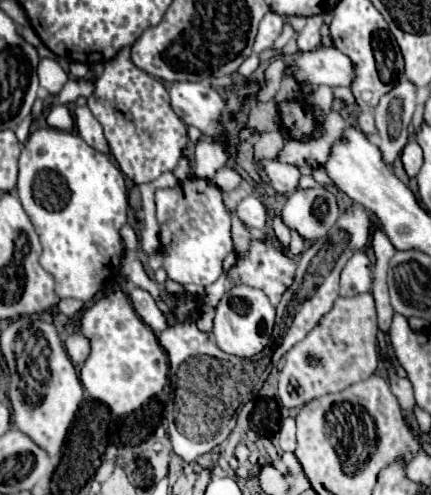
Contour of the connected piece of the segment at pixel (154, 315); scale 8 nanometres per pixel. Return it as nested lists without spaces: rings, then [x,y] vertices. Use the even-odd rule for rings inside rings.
[[[134,287],[130,293],[128,293],[130,301],[132,301],[132,307],[134,311],[144,319],[146,325],[152,327],[152,331],[158,335],[166,329],[166,319],[162,315],[162,311],[158,309],[156,301],[152,299],[152,295],[140,287]]]

